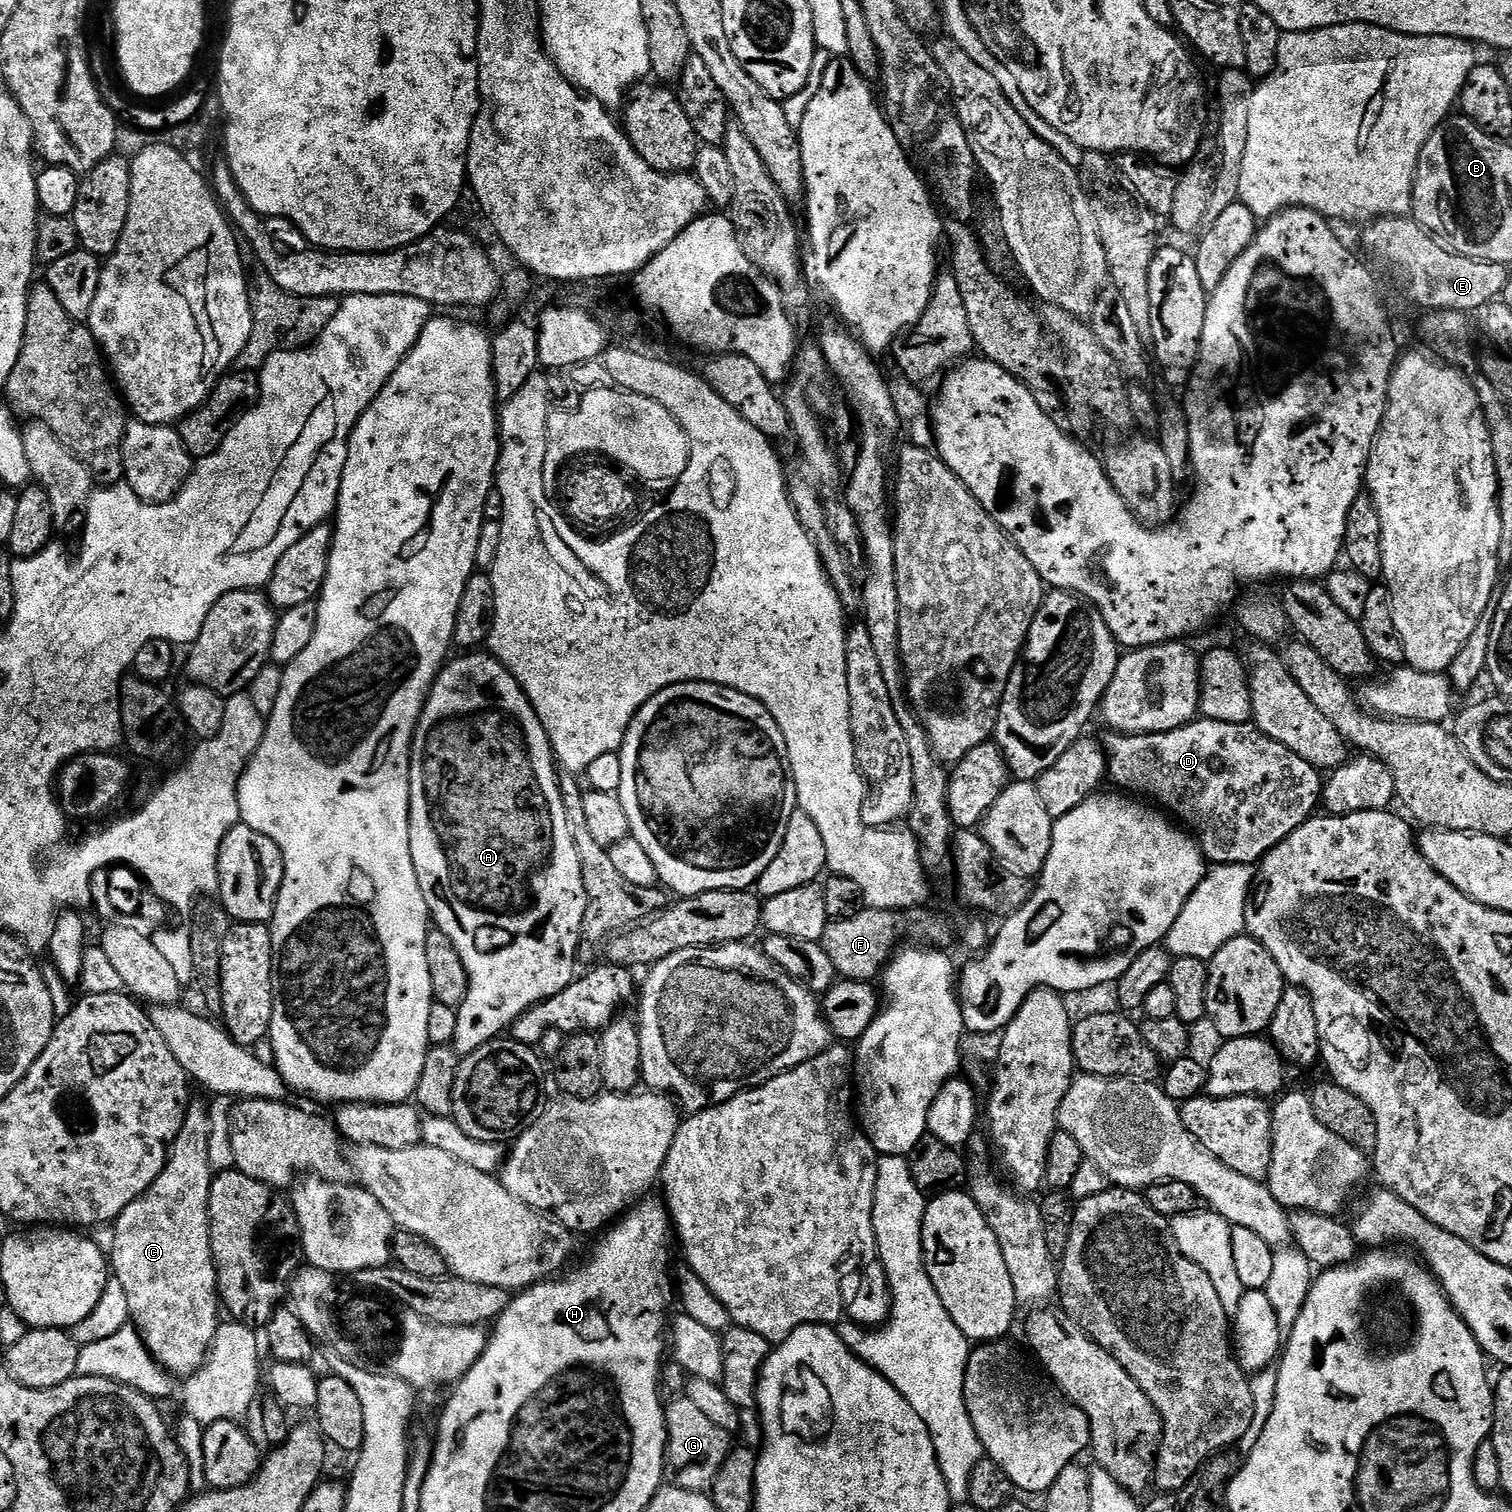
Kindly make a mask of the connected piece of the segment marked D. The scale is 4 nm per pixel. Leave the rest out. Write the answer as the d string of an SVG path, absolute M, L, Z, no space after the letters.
M1197 718L1193 720L1191 724L1185 724L1183 728L1175 728L1172 732L1108 734L1108 737L1103 737L1102 747L1108 757L1107 779L1109 781L1113 780L1113 782L1120 787L1117 789L1123 790L1125 793L1135 794L1140 798L1153 796L1153 798L1157 800L1155 803L1159 805L1161 809L1171 813L1171 815L1191 833L1196 843L1199 844L1200 849L1204 852L1205 861L1212 866L1217 864L1255 865L1257 862L1263 860L1271 848L1278 846L1290 833L1294 830L1298 830L1298 826L1305 824L1313 813L1317 811L1318 805L1322 800L1321 773L1310 762L1306 762L1306 758L1298 758L1298 754L1294 754L1286 746L1274 742L1266 734L1262 734L1259 728L1253 726L1251 723L1231 724L1230 722L1218 722L1217 720Z

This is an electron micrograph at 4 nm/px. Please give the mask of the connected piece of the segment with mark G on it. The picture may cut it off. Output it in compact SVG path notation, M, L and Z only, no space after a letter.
M676 1398L667 1405L664 1413L668 1445L664 1451L664 1480L673 1488L707 1493L716 1480L718 1470L726 1462L730 1451L729 1433L723 1432L694 1402Z

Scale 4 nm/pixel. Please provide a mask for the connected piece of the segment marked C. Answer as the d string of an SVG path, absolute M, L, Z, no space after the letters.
M193 1099L188 1105L188 1113L182 1122L182 1130L178 1130L178 1138L168 1149L168 1161L164 1163L164 1173L126 1210L122 1210L120 1217L114 1221L114 1246L110 1253L111 1275L120 1283L122 1290L126 1290L126 1306L130 1324L139 1332L142 1342L149 1350L149 1354L165 1369L176 1378L187 1378L194 1375L204 1365L208 1352L212 1349L215 1340L215 1332L222 1323L222 1305L216 1287L216 1263L212 1257L212 1239L210 1238L210 1226L208 1225L208 1203L210 1202L210 1186L212 1185L213 1170L210 1164L210 1153L208 1143L211 1134L211 1114L209 1105L200 1100Z

